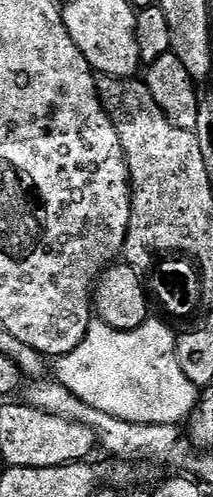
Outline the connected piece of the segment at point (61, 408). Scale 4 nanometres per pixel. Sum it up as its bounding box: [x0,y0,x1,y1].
[25,380,178,462]

